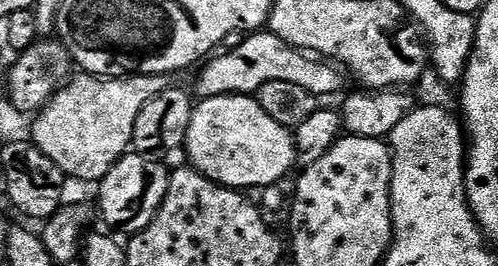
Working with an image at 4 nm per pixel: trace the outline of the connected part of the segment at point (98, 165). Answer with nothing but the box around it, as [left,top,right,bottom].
[32,74,168,182]

